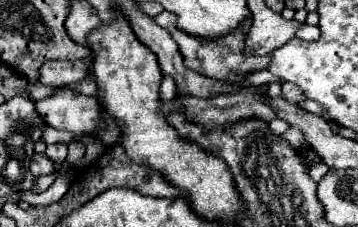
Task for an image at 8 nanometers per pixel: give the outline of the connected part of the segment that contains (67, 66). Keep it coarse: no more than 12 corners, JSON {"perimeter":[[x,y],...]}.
{"perimeter":[[94,53],[84,61],[48,61],[38,83],[62,87],[88,77]]}

